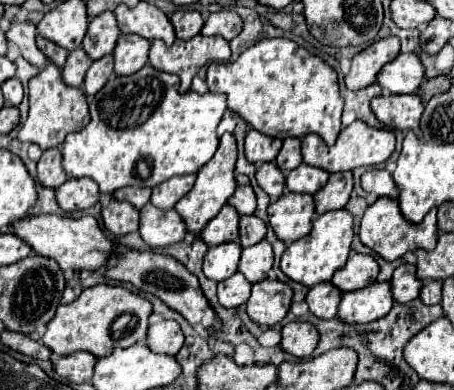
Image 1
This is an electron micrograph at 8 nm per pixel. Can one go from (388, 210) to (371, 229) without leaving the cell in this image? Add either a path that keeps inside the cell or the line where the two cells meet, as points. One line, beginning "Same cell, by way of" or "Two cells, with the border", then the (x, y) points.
Same cell, by way of (372, 214)

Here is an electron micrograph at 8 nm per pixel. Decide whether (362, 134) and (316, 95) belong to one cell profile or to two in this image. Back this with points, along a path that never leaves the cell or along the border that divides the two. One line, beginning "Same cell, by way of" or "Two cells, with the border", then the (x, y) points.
Two cells, with the border (304, 137), (309, 134), (316, 134), (322, 138), (326, 145), (332, 146), (341, 131)

